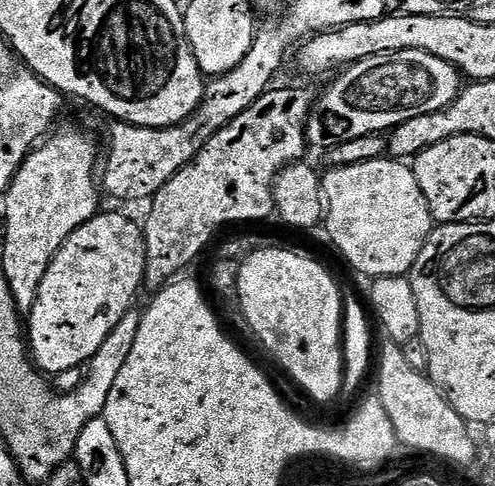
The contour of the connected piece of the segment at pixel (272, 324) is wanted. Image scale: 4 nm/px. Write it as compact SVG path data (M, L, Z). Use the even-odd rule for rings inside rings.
M268 245L262 251L257 251L241 260L238 268L238 305L242 312L245 326L250 326L254 330L254 335L274 354L274 359L315 399L318 403L330 403L344 388L344 331L342 335L342 295L338 292L338 287L334 284L334 279L317 263L314 259L309 259L306 255L297 255L294 251L285 251L282 247Z

